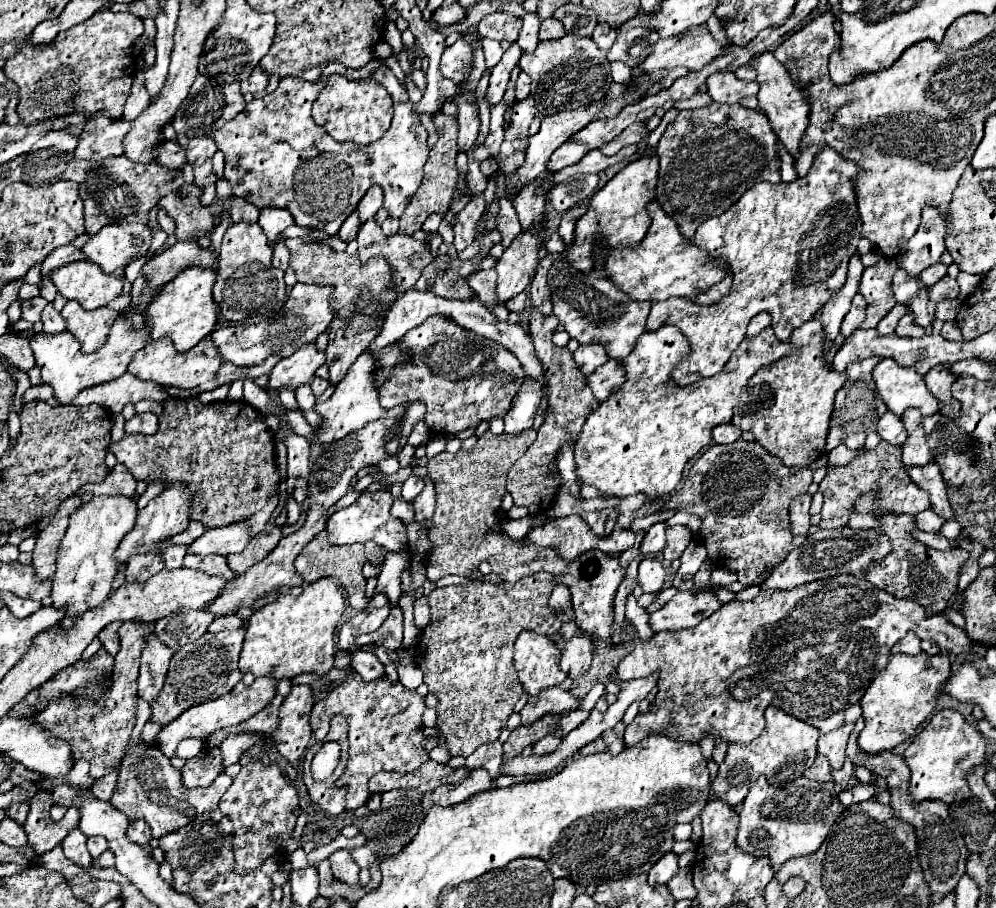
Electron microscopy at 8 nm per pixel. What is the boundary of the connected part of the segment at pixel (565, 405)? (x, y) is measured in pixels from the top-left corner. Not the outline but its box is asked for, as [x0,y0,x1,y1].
[508,312,598,516]

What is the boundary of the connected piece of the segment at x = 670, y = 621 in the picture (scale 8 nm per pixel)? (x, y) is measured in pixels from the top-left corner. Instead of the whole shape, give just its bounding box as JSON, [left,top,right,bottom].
[650,590,722,632]

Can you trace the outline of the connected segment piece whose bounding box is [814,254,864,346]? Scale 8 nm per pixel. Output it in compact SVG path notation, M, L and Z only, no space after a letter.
M854 254L848 264L848 278L844 282L844 288L840 288L840 292L836 292L836 296L832 296L832 300L828 300L828 304L824 304L824 308L814 316L816 320L822 322L822 326L826 330L826 338L830 342L836 342L838 346L844 344L844 338L840 336L840 324L850 308L854 294L858 292L862 272L864 272L862 260L858 254Z

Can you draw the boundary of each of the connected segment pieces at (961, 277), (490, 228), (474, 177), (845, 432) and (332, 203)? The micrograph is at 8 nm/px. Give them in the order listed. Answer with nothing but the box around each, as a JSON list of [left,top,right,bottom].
[[956,272,980,300],[474,196,500,242],[466,146,488,194],[826,358,888,452],[212,58,428,234]]

